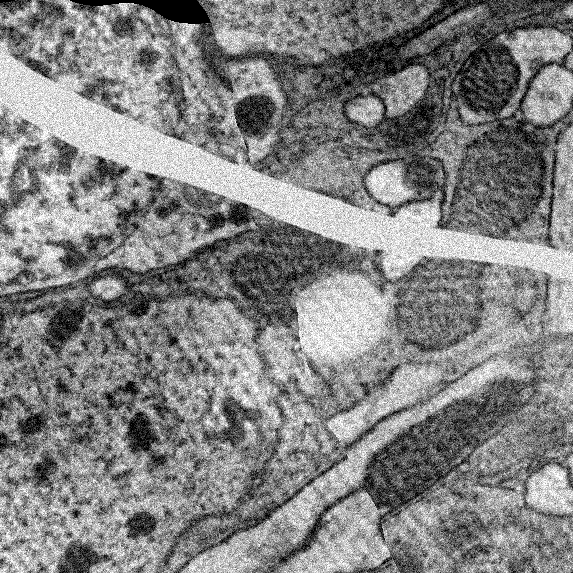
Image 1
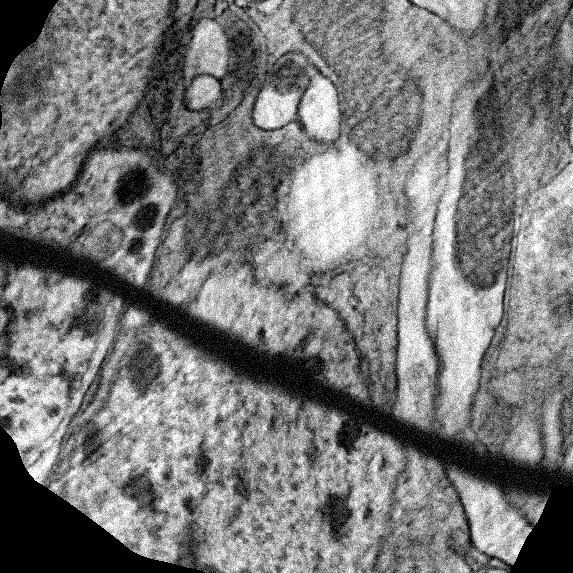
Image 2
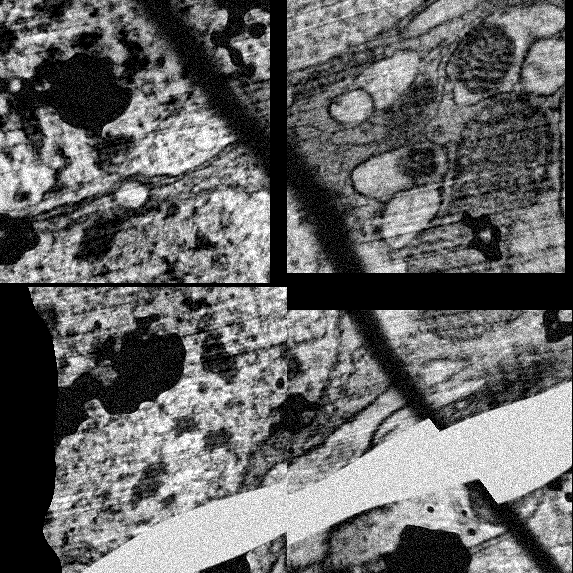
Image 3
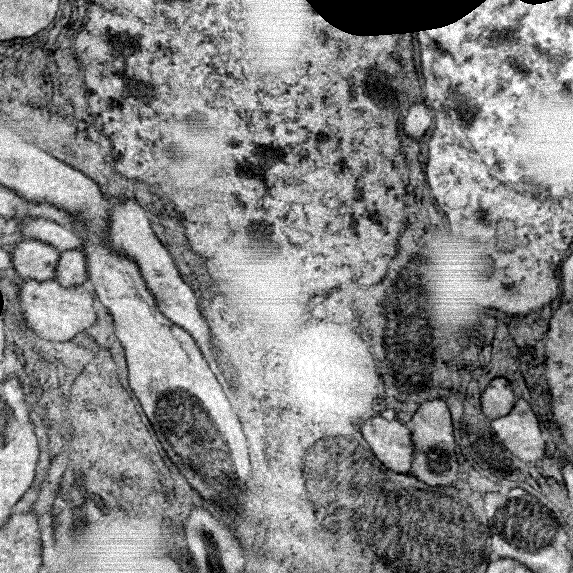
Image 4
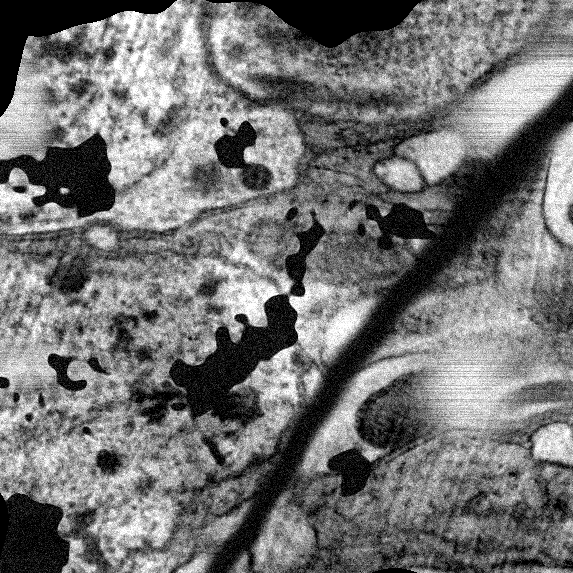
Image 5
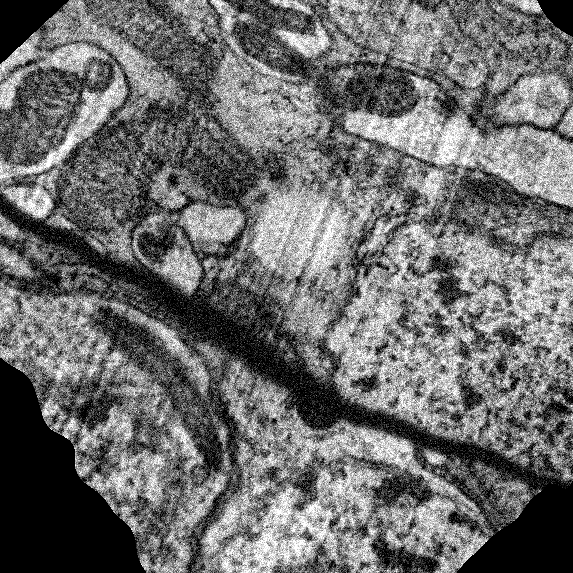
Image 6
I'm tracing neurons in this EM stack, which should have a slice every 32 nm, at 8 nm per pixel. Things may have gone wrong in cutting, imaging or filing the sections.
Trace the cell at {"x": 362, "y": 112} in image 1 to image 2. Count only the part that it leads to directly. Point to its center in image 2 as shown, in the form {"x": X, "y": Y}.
{"x": 205, "y": 92}

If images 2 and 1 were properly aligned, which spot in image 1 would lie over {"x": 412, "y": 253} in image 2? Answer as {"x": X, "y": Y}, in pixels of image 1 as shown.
{"x": 352, "y": 415}

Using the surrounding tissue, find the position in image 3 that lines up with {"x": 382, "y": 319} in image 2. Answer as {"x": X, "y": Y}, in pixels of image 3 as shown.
{"x": 359, "y": 391}

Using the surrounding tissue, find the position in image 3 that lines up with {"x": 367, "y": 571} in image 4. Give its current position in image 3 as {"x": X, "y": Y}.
{"x": 550, "y": 220}

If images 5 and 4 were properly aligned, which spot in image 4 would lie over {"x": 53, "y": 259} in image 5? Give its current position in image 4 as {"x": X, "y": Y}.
{"x": 394, "y": 69}

